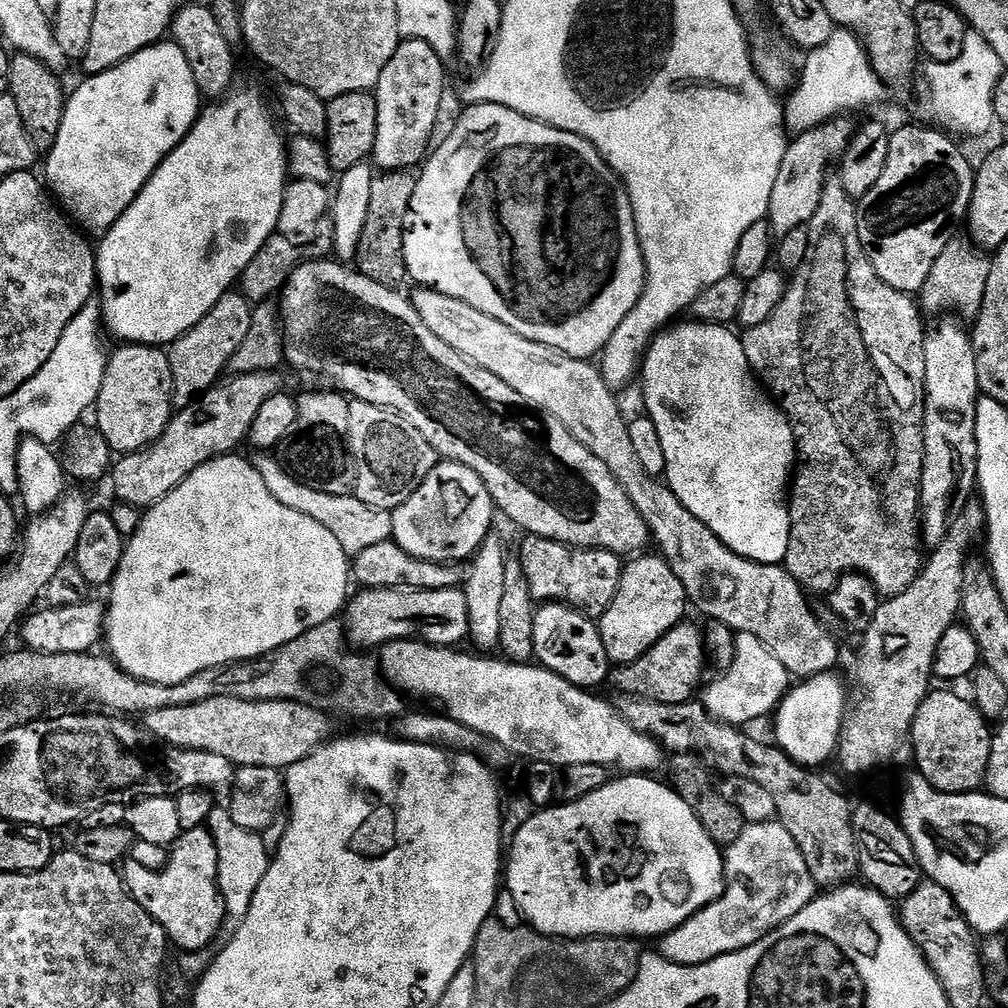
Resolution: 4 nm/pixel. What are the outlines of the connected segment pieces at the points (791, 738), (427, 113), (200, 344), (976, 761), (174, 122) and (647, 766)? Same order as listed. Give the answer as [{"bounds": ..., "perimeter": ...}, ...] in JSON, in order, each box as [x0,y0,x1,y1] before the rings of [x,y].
[{"bounds":[774,673,848,768],"perimeter":[[[835,673],[809,677],[798,687],[791,687],[774,716],[775,745],[796,764],[818,768],[835,755],[841,730],[848,713],[846,690]]]},{"bounds":[371,39,445,172],"perimeter":[[[401,39],[394,58],[386,62],[386,70],[382,70],[382,78],[378,78],[374,89],[378,134],[371,159],[377,169],[399,172],[423,165],[433,143],[432,131],[440,120],[440,107],[444,104],[444,68],[445,61],[440,60],[426,42]]]},{"bounds":[167,290,253,409],"perimeter":[[[229,290],[225,296],[218,298],[202,322],[170,345],[167,353],[172,371],[172,403],[177,409],[187,408],[228,372],[230,358],[234,358],[238,346],[242,346],[246,333],[250,331],[252,309],[253,305],[240,291]]]},{"bounds":[910,691,993,792],"perimeter":[[[929,691],[922,702],[918,714],[914,718],[910,748],[916,755],[919,775],[926,778],[939,792],[975,792],[985,783],[990,762],[990,746],[992,745],[993,729],[989,721],[976,708],[971,699],[963,700],[956,692]]]},{"bounds":[43,42,202,234],"perimeter":[[[175,42],[152,44],[146,50],[126,58],[126,62],[97,76],[84,78],[73,92],[71,89],[64,106],[62,126],[52,147],[46,152],[48,161],[44,164],[43,175],[51,195],[81,229],[100,234],[112,228],[156,173],[158,165],[196,125],[201,111],[202,97],[198,82],[194,82],[194,70],[190,70],[186,54],[182,54]]]},{"bounds":[379,640,662,774],"perimeter":[[[391,640],[379,649],[380,675],[397,692],[409,697],[421,696],[424,700],[437,700],[452,720],[464,724],[472,732],[480,732],[491,740],[502,742],[517,757],[529,756],[529,761],[541,760],[547,764],[569,766],[578,763],[603,764],[609,770],[621,768],[624,774],[652,774],[660,764],[662,749],[657,740],[630,726],[615,707],[599,700],[591,691],[566,682],[549,668],[535,663],[513,664],[507,659],[487,660],[487,655],[471,656],[455,647],[438,648],[421,640]]]}]

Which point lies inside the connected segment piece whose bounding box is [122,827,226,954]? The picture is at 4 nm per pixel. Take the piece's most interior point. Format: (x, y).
(184, 897)

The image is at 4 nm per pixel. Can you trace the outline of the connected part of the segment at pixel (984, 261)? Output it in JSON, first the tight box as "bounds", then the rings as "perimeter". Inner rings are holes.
{"bounds":[918,239,990,322],"perimeter":[[[963,239],[949,240],[946,250],[938,254],[938,262],[930,266],[930,278],[926,278],[923,288],[918,293],[918,304],[925,313],[957,312],[958,315],[965,316],[968,322],[972,322],[980,313],[982,298],[986,294],[986,278],[990,274],[990,260],[972,243],[971,239]]]}

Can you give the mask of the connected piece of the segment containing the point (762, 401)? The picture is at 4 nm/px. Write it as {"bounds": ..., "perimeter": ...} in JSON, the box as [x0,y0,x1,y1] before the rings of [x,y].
{"bounds":[642,322,796,565],"perimeter":[[[691,322],[692,324],[673,323],[663,329],[648,345],[642,361],[642,380],[644,376],[644,404],[646,414],[658,426],[658,438],[662,442],[662,451],[666,454],[666,470],[663,479],[666,487],[672,491],[698,518],[715,534],[718,539],[734,554],[738,554],[747,560],[753,560],[759,564],[783,565],[786,558],[786,546],[790,546],[790,514],[788,513],[788,502],[790,499],[790,481],[794,475],[796,463],[796,439],[792,433],[790,422],[786,414],[780,409],[779,404],[768,395],[759,380],[756,379],[750,362],[746,358],[744,341],[739,335],[735,336],[731,327],[722,324],[709,324],[707,322]]]}

